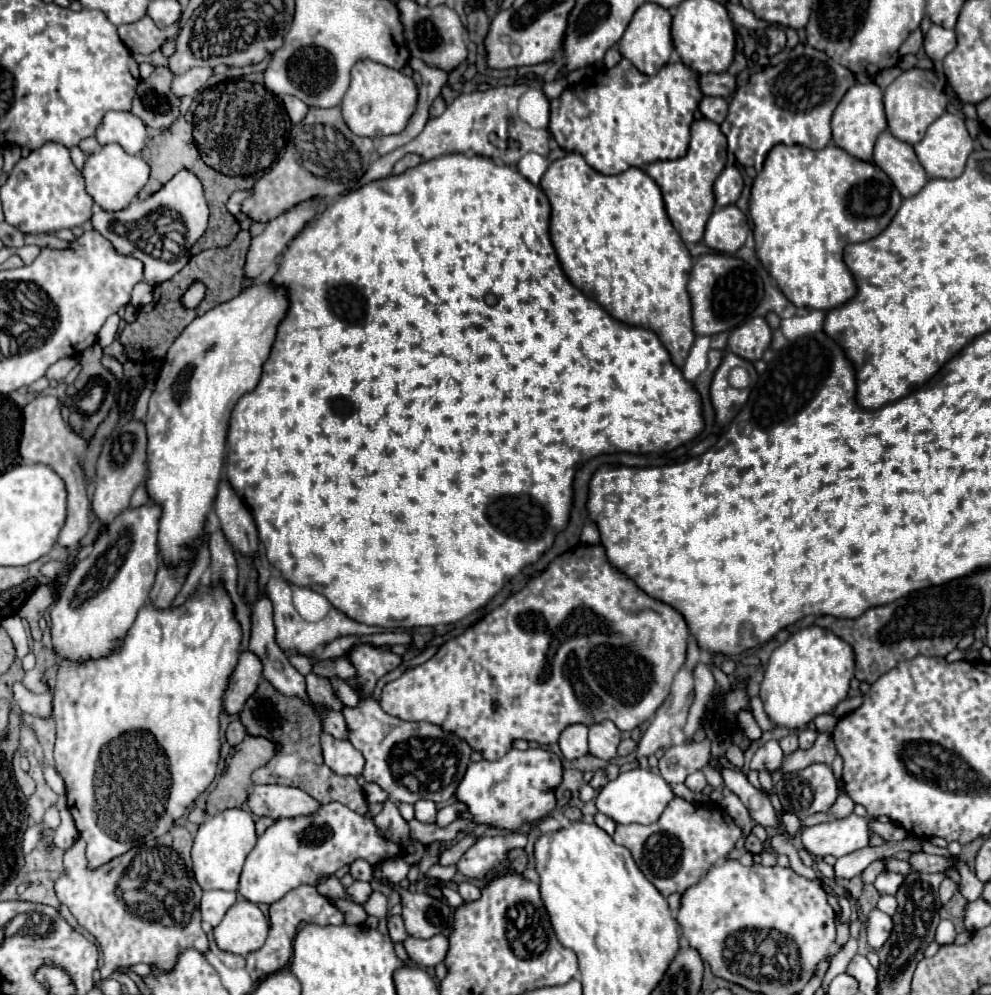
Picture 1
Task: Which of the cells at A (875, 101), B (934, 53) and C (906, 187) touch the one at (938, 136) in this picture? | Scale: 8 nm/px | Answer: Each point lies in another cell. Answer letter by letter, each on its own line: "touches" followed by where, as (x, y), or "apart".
A: apart
B: apart
C: touches (920, 162)

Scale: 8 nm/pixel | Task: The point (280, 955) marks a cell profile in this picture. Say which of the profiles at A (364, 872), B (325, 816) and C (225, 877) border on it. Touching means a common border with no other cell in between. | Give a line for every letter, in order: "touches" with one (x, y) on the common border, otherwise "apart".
A: apart
B: touches (290, 890)
C: apart

